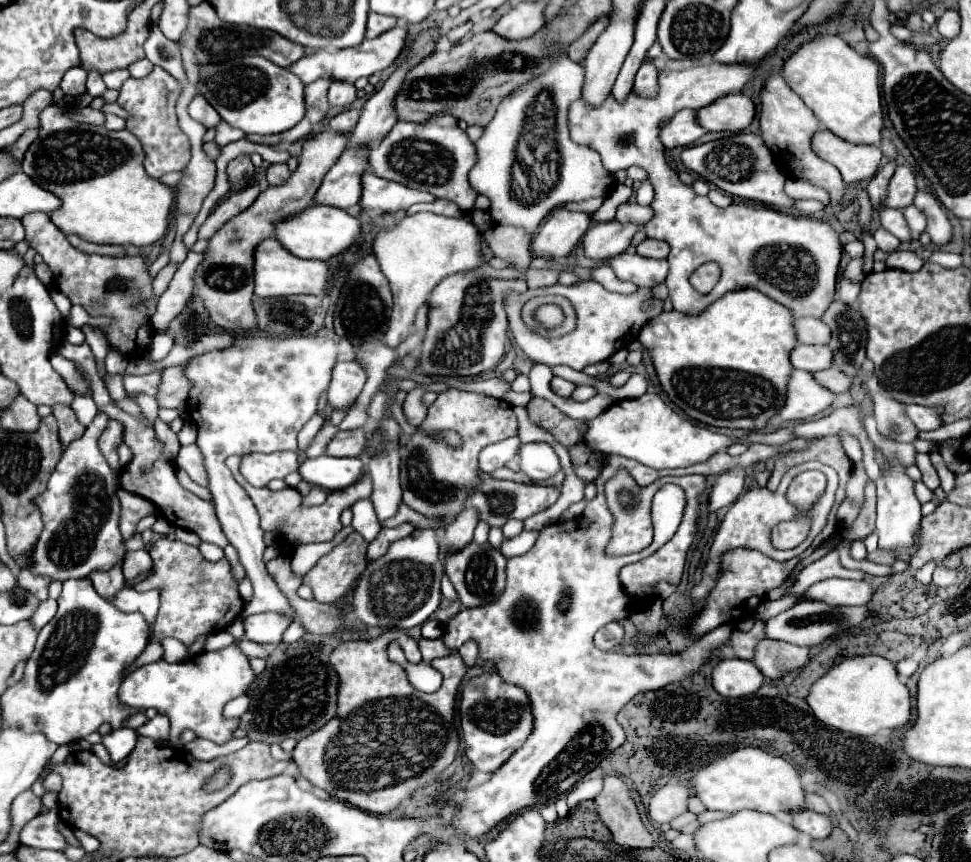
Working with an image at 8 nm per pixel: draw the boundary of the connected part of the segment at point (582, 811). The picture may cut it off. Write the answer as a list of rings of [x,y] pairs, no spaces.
[[[584,801],[576,809],[572,809],[572,815],[550,823],[546,829],[548,841],[560,841],[560,839],[574,839],[574,837],[590,837],[596,841],[610,841],[612,835],[608,827],[598,819],[594,801]]]

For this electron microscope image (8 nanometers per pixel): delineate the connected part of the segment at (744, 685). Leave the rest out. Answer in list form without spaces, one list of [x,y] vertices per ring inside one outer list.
[[[722,659],[712,671],[712,685],[724,697],[744,697],[756,693],[764,683],[762,673],[752,661]]]

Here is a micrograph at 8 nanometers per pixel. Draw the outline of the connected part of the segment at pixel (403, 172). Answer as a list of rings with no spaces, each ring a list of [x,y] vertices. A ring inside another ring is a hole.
[[[438,115],[426,123],[398,121],[390,135],[386,135],[386,139],[382,139],[382,143],[378,143],[378,147],[374,147],[368,155],[374,175],[402,183],[410,189],[428,191],[438,199],[454,201],[464,213],[474,209],[474,201],[478,197],[478,191],[468,183],[468,173],[476,161],[478,157],[474,143],[450,115]]]

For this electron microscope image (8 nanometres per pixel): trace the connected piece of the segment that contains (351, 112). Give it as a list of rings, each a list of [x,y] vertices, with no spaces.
[[[346,109],[334,117],[330,117],[328,127],[332,131],[342,131],[342,133],[350,133],[358,123],[358,109]]]

